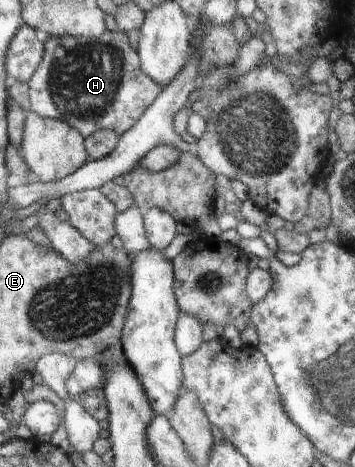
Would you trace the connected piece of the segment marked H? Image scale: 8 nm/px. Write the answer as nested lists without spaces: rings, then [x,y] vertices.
[[[105,31],[103,37],[97,37],[97,41],[81,41],[73,36],[48,36],[41,63],[28,81],[28,109],[44,118],[66,121],[84,138],[92,136],[97,130],[121,135],[137,123],[160,91],[160,87],[141,69],[138,53],[129,46],[125,32]]]

